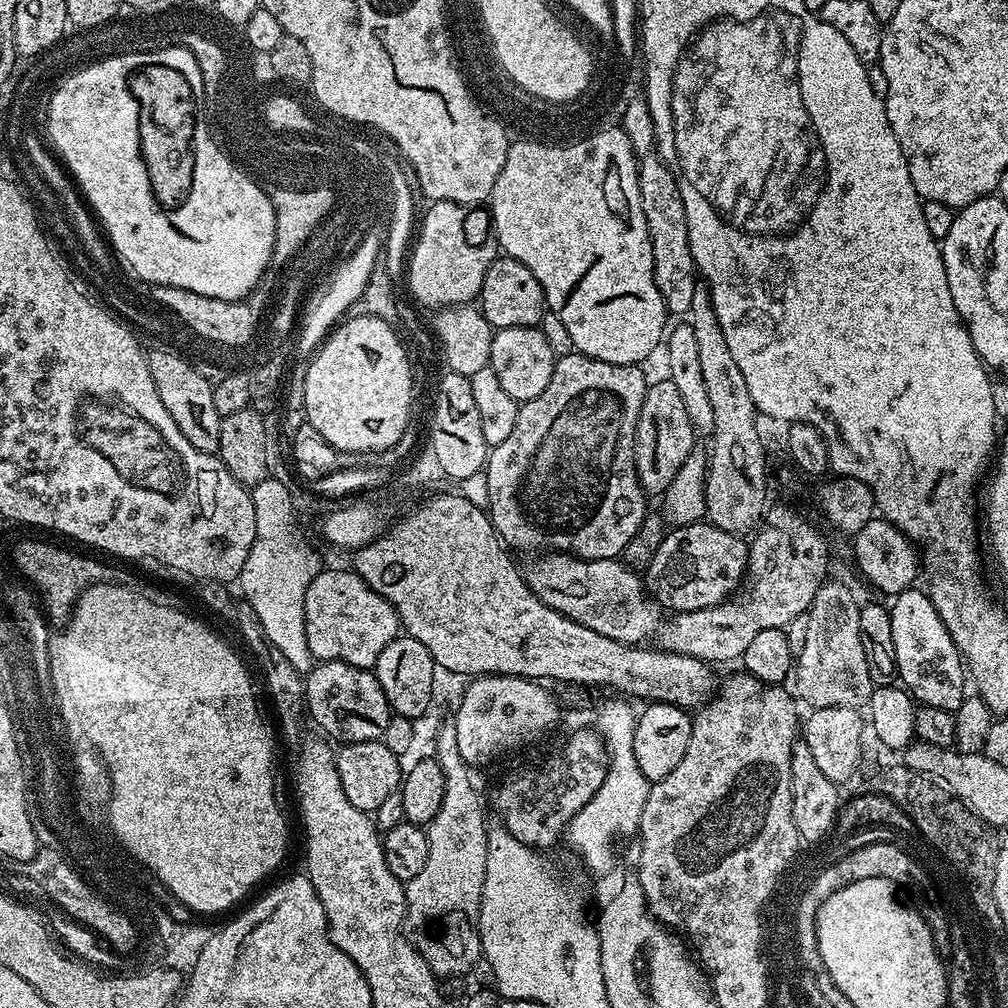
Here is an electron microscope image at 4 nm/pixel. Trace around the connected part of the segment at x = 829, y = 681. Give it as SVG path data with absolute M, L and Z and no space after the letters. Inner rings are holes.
M826 580L819 588L815 595L814 602L807 612L807 636L806 644L803 647L802 654L796 658L794 666L794 681L796 680L796 688L794 687L795 695L803 702L808 702L809 707L815 708L854 708L861 709L867 705L870 697L872 697L872 690L874 687L874 677L871 672L871 664L866 658L865 648L862 646L861 640L861 605L857 603L851 590L842 582L832 582Z

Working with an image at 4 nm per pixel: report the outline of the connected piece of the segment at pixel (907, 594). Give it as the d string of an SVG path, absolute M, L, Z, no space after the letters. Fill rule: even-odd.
M909 586L900 592L890 604L890 630L894 634L894 658L896 659L896 676L899 683L910 693L917 705L938 706L938 710L956 713L962 706L966 695L966 665L960 655L958 646L954 646L954 638L950 638L950 630L942 622L938 610L934 610L934 602L928 597L923 587Z

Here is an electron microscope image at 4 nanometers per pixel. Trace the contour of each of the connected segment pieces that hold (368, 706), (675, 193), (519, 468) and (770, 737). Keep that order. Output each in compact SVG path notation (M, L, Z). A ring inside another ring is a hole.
M322 660L303 679L307 715L312 715L325 737L340 740L341 745L379 740L394 714L388 707L386 694L382 694L382 686L378 686L375 671L337 660Z
M649 154L639 161L638 190L642 198L642 214L646 214L646 230L654 254L654 282L658 286L658 294L662 294L662 302L673 317L684 318L692 311L694 290L698 287L698 273L694 258L690 254L686 210L682 206L680 185L673 169L667 163L664 165L659 158L661 159L659 155Z
M572 351L569 356L561 356L554 366L554 374L550 374L550 383L546 390L538 394L538 398L523 401L518 410L518 419L514 422L514 431L502 441L502 446L491 449L486 465L488 476L488 504L486 511L496 527L496 534L509 549L517 548L520 552L536 552L555 550L565 554L579 556L581 560L615 560L623 553L626 542L638 534L638 526L642 526L646 515L644 500L646 493L638 482L636 463L634 462L634 434L638 426L638 414L642 410L644 395L648 393L649 381L644 381L643 367L635 364L611 364L598 358L584 356Z
M737 670L733 676L719 681L714 692L714 699L707 706L701 707L692 716L690 743L686 745L686 754L682 754L682 762L666 774L666 778L655 781L649 787L646 806L642 810L638 837L640 836L640 873L638 879L648 899L648 909L661 924L675 930L686 938L694 953L695 959L702 966L722 966L724 958L756 958L756 908L760 908L760 900L764 900L764 892L772 888L772 876L780 872L788 864L797 859L795 848L790 845L789 819L787 817L787 800L790 799L790 762L792 761L792 745L798 739L798 720L796 724L796 704L791 691L779 684L767 684L754 678L748 672Z

